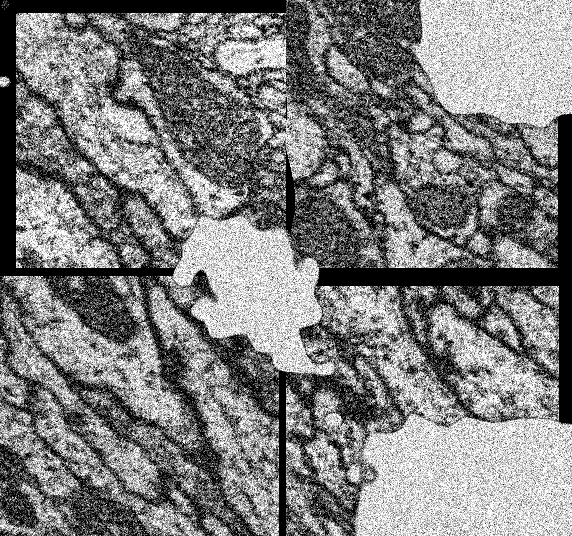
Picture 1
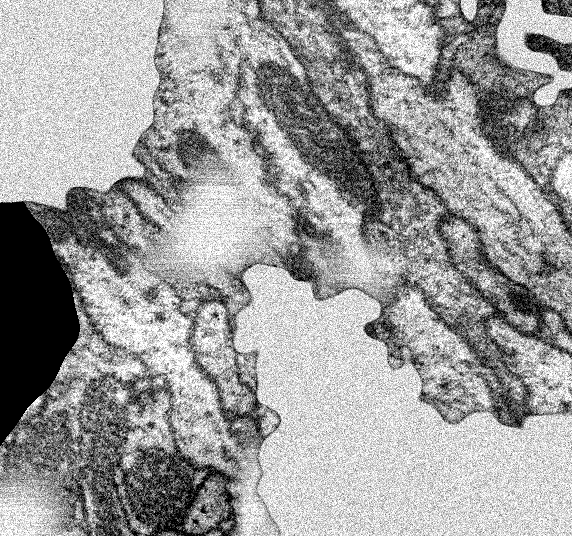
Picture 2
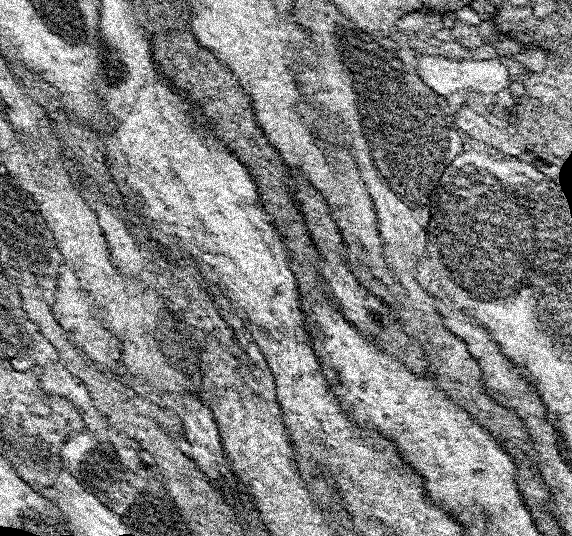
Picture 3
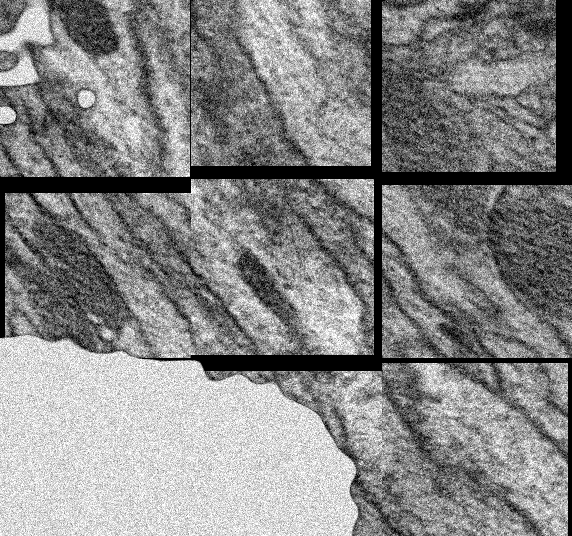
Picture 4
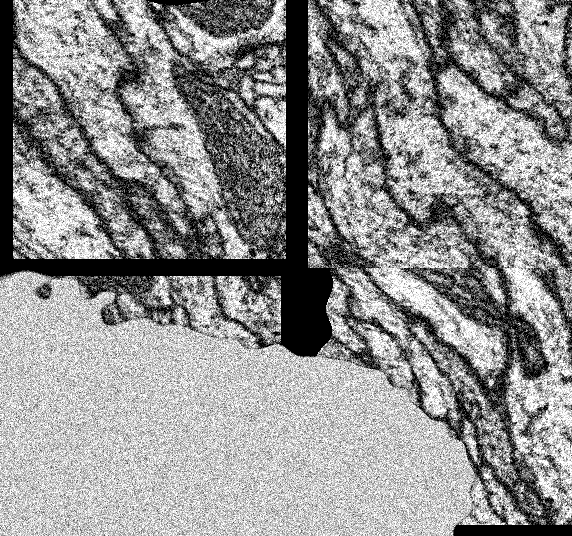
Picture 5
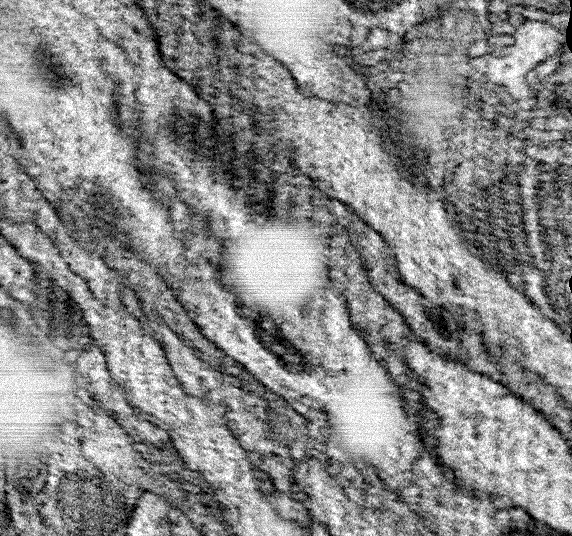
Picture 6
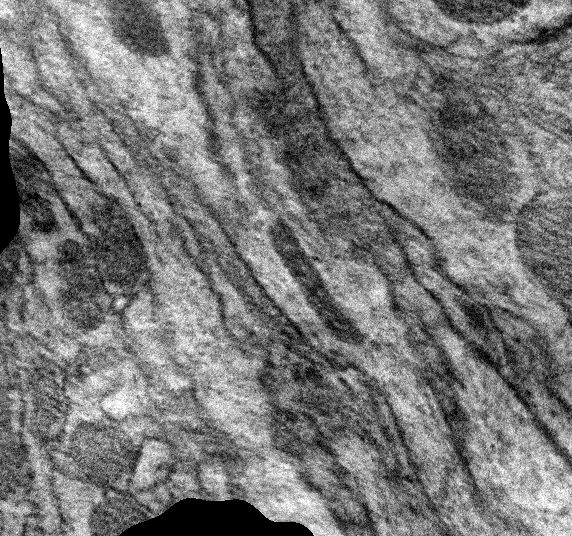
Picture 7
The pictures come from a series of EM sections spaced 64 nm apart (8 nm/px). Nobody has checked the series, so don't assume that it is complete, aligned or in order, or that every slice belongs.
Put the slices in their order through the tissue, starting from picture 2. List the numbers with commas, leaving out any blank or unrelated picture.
2, 6, 7, 4, 1, 3, 5

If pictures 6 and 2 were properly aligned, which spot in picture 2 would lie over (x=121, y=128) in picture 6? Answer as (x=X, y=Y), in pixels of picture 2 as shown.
(x=221, y=74)

